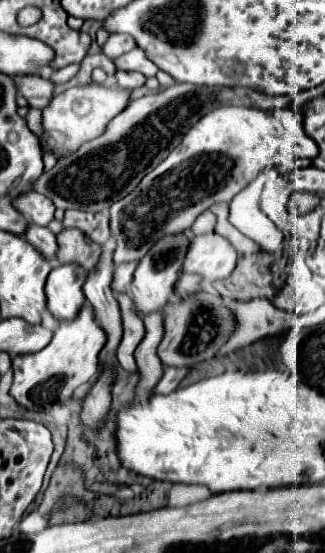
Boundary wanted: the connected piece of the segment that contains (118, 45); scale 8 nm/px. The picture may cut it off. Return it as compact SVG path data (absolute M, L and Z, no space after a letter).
M112 33L106 41L106 45L102 47L102 53L110 59L118 59L120 55L132 51L136 47L134 39L130 39L130 35L120 35L120 33Z

